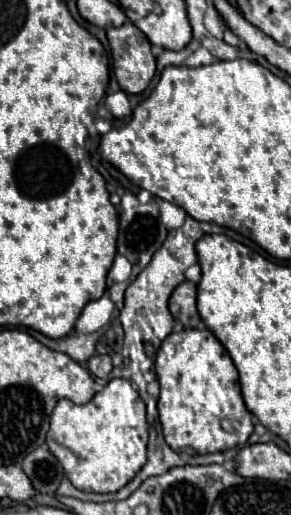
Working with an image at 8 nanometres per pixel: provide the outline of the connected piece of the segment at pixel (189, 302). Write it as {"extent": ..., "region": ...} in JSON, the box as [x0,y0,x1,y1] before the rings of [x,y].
{"extent":[170,282,200,328],"region":[[[182,282],[170,296],[170,312],[172,316],[184,324],[184,328],[196,328],[200,324],[200,314],[196,308],[196,284]]]}

